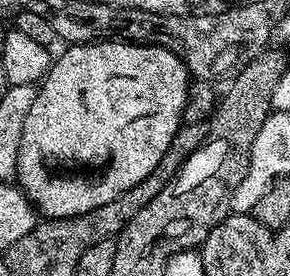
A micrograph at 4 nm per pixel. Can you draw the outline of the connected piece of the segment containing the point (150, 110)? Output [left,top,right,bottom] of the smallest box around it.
[17,41,193,219]

